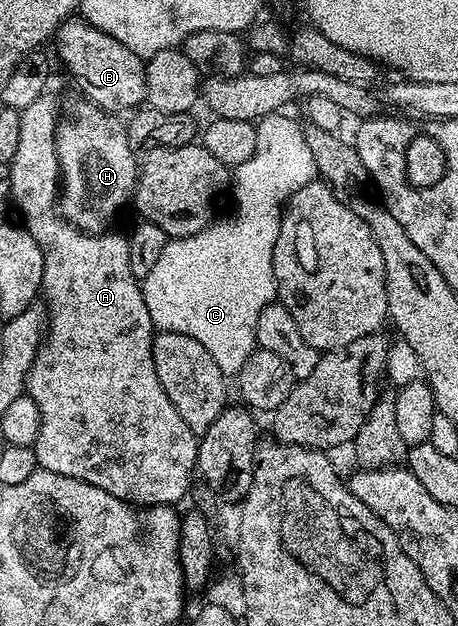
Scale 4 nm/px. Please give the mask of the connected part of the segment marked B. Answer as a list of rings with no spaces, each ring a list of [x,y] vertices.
[[[84,18],[62,21],[55,33],[56,40],[57,56],[77,79],[86,101],[114,114],[128,113],[145,104],[145,60],[137,56],[135,50],[127,50],[123,42],[111,38],[111,34],[99,30]]]

